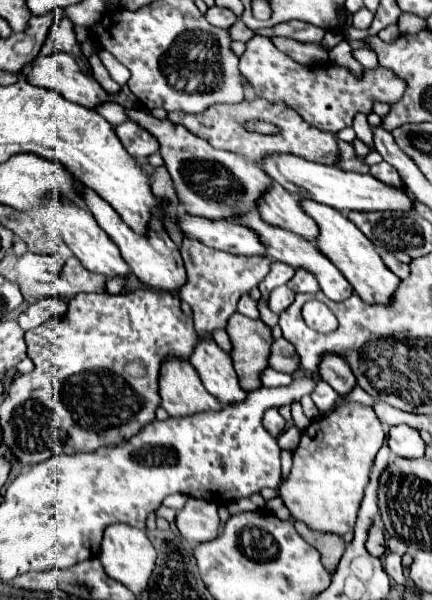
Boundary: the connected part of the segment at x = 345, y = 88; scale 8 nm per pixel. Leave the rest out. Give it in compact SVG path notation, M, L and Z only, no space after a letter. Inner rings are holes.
M251 37L247 41L245 53L239 57L239 71L249 79L259 97L269 99L271 103L285 101L299 115L303 115L307 123L319 127L321 131L351 127L355 113L371 113L373 101L383 101L391 105L399 101L405 91L405 83L383 67L377 67L375 71L365 71L363 77L357 79L347 69L337 65L301 65L279 53L269 37Z

